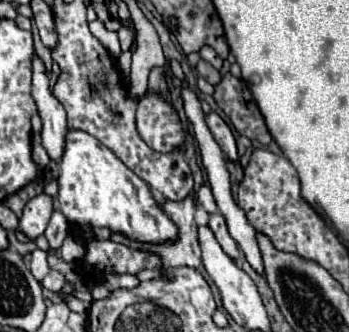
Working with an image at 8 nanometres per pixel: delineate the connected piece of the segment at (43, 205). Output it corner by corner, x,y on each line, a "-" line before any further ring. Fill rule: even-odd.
39,194
25,204
17,230
23,232
27,238
35,240
45,232
51,214
53,214
53,198
47,194

